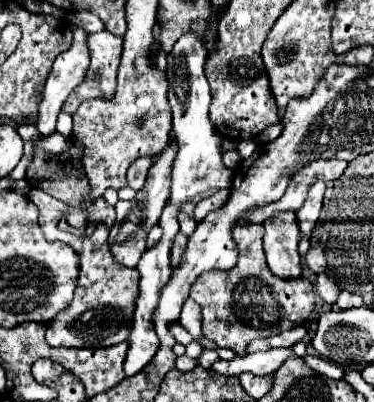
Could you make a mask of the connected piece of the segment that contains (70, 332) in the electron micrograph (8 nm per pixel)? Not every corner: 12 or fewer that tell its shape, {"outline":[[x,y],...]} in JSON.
{"outline":[[31,188],[45,238],[79,254],[71,304],[47,344],[105,348],[129,338],[139,272],[113,262],[107,226],[59,228],[67,208]]}

